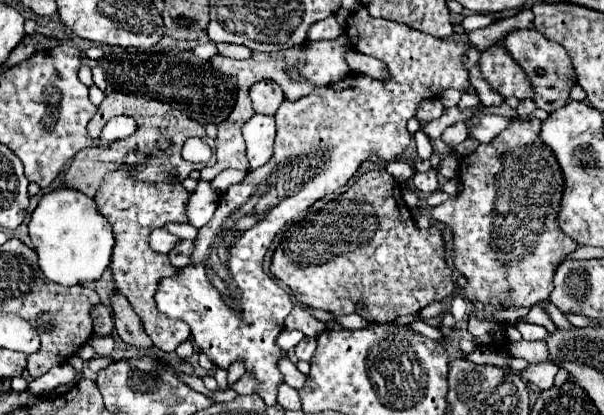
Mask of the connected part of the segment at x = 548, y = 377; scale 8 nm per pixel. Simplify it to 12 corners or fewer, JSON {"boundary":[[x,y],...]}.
{"boundary":[[549,361],[531,363],[521,377],[551,389],[557,367]]}

